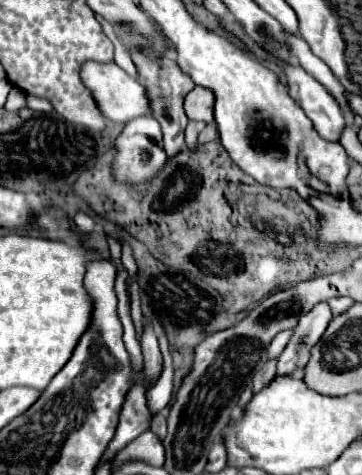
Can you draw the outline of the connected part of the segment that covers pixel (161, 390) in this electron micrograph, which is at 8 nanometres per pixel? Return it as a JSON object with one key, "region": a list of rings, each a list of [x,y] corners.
{"region":[[[164,331],[159,336],[159,346],[163,356],[163,371],[156,385],[146,391],[147,407],[151,414],[168,407],[173,399],[174,366],[170,346]]]}

